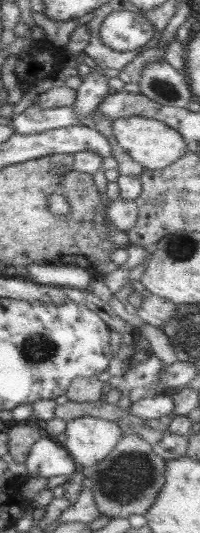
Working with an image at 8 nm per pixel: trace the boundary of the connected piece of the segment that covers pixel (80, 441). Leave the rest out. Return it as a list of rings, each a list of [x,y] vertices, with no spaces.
[[[85,416],[66,421],[65,449],[78,467],[103,461],[122,438],[117,422]]]

